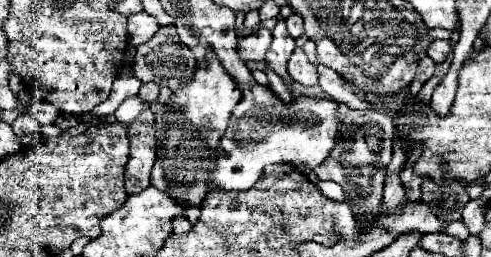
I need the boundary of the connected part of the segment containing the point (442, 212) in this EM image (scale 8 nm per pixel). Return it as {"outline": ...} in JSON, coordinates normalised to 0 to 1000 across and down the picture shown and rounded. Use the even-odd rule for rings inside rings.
{"outline":[[[868,693],[859,708],[859,778],[880,802],[880,825],[896,856],[937,856],[949,786],[957,778],[949,732],[933,700],[904,693],[900,708],[884,708]]]}

